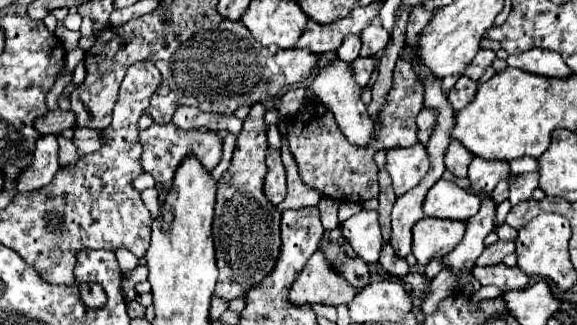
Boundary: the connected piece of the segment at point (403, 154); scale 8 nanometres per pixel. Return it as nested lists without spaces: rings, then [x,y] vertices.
[[[424,144],[386,150],[386,172],[392,178],[394,194],[406,194],[428,172],[428,154]]]

